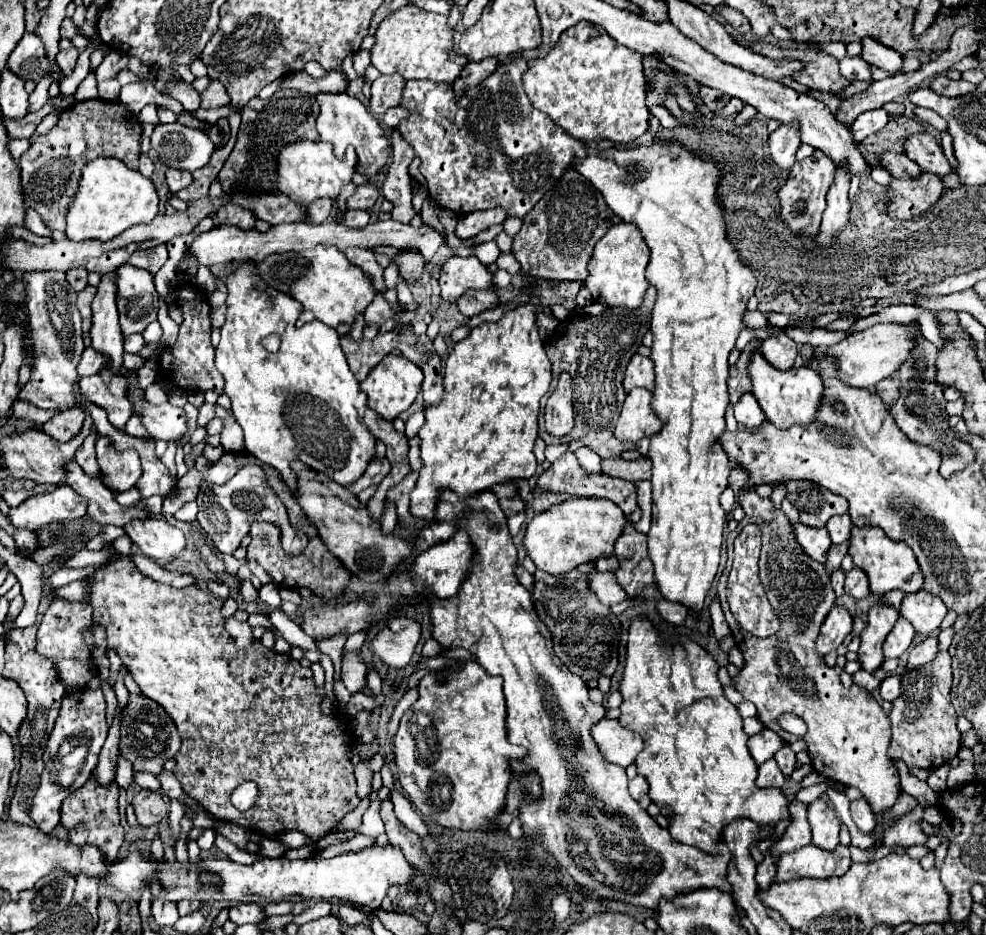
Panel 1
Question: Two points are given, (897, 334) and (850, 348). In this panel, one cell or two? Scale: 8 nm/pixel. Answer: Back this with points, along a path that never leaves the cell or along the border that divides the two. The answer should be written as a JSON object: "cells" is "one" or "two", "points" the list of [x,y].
{"cells":"one","points":[[873,352]]}

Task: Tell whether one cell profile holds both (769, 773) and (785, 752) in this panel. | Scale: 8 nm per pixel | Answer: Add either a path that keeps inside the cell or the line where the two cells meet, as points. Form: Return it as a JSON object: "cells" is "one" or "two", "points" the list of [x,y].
{"cells":"two","points":[[774,758],[778,762],[779,768],[782,770],[783,776],[786,776],[787,778]]}

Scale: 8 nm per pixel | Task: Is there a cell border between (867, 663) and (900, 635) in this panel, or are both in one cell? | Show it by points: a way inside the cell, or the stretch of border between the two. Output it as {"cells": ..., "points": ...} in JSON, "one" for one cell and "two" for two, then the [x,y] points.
{"cells":"two","points":[[885,660],[883,644],[888,633],[897,625],[899,616]]}

